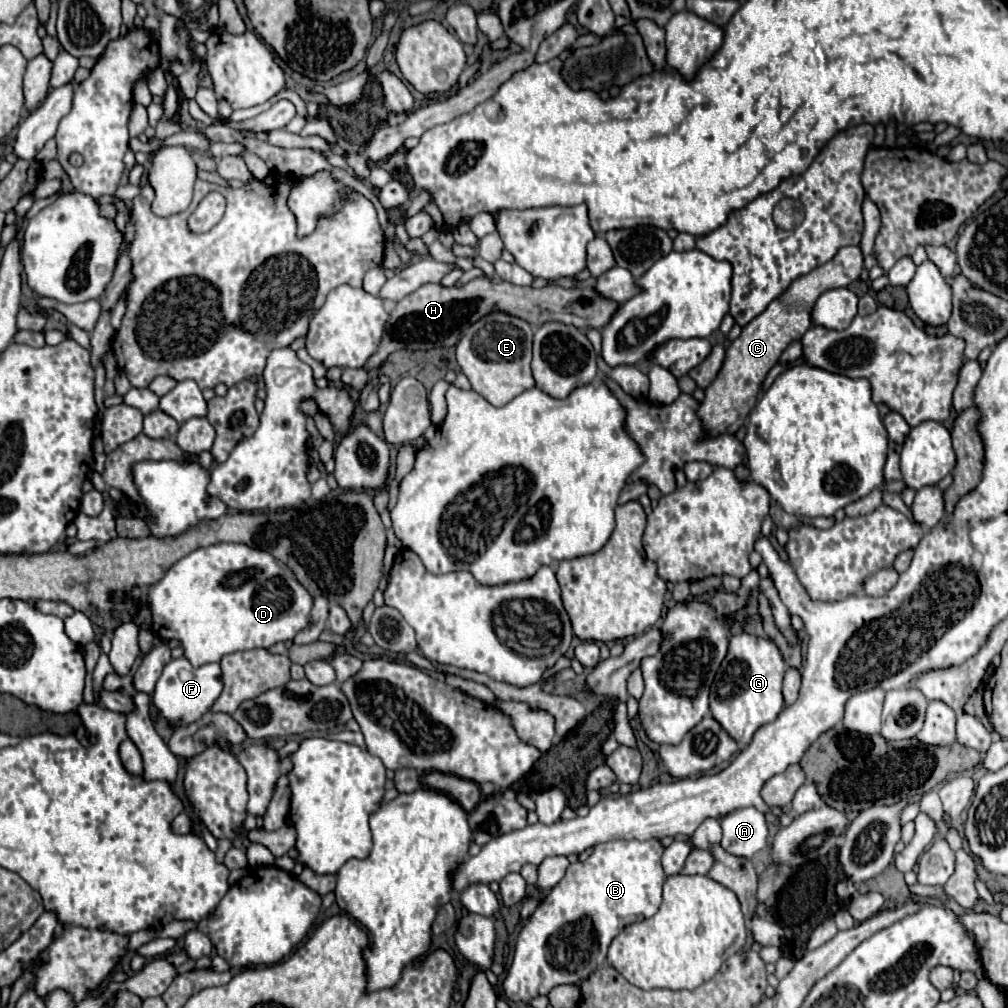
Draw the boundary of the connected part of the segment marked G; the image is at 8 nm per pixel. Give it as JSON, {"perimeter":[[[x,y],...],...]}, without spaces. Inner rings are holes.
{"perimeter":[[[734,634],[730,636],[728,654],[718,668],[718,674],[710,688],[710,710],[718,724],[738,742],[748,744],[754,732],[772,722],[784,708],[782,698],[782,678],[786,672],[784,658],[778,646],[770,638],[760,638],[754,634]]]}

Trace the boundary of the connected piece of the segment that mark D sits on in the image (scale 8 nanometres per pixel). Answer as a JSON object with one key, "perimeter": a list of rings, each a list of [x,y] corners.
{"perimeter":[[[214,544],[198,548],[176,562],[158,584],[148,588],[154,634],[162,638],[178,638],[184,648],[184,658],[192,666],[220,662],[222,656],[238,650],[268,648],[276,642],[292,640],[300,630],[310,626],[312,602],[314,598],[310,592],[294,578],[294,572],[284,562],[278,562],[278,558],[266,550],[250,548],[246,544]]]}

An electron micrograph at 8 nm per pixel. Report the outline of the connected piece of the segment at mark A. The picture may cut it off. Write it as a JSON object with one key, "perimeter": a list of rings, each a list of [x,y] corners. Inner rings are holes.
{"perimeter":[[[754,806],[734,810],[722,820],[722,842],[720,846],[742,858],[754,858],[768,846],[768,824],[760,810]]]}

